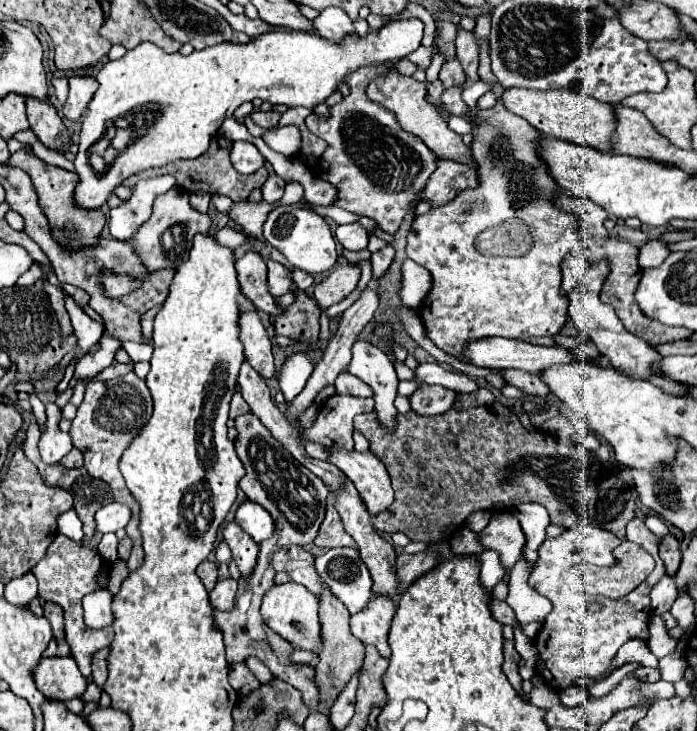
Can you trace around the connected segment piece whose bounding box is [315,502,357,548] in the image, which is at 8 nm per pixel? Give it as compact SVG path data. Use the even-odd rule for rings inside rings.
M327 502L327 514L325 514L321 530L319 530L317 538L315 538L315 546L319 546L319 548L335 548L335 546L357 548L355 542L351 540L351 536L345 532L341 516L335 510L333 502Z

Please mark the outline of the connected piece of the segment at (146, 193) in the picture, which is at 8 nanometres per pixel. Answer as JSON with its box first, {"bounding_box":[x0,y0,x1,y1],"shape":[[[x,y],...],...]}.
{"bounding_box":[109,176,175,240],"shape":[[[159,176],[139,180],[129,196],[121,206],[111,208],[109,216],[109,232],[115,240],[131,240],[133,234],[149,220],[153,202],[157,194],[165,194],[175,186],[175,176]]]}

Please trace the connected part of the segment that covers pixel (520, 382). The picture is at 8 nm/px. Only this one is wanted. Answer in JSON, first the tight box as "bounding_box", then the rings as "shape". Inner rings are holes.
{"bounding_box":[497,370,549,398],"shape":[[[497,370],[497,372],[499,372],[509,384],[525,390],[525,392],[531,394],[531,396],[541,396],[541,398],[545,398],[545,396],[549,394],[547,384],[545,384],[539,376],[535,376],[535,374],[531,374],[531,372],[525,372],[525,370]]]}

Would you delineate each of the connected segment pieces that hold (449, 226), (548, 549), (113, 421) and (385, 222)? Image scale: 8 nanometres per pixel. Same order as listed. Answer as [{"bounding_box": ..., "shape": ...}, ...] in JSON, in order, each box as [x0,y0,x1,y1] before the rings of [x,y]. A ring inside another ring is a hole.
[{"bounding_box":[407,102,579,362],"shape":[[[497,102],[489,110],[477,112],[475,142],[471,144],[473,158],[477,162],[479,186],[473,190],[463,190],[447,206],[433,208],[423,216],[413,220],[411,232],[407,236],[407,256],[417,264],[425,266],[433,276],[433,286],[421,306],[417,308],[419,318],[425,326],[431,342],[445,354],[469,362],[465,358],[465,346],[473,340],[487,336],[503,336],[515,340],[529,340],[533,336],[555,336],[567,322],[567,296],[561,292],[561,260],[579,242],[579,224],[575,214],[561,212],[553,206],[555,190],[561,192],[555,180],[547,174],[547,166],[537,156],[535,138],[541,134],[531,128],[523,118],[511,114],[503,102]],[[509,218],[523,220],[529,226],[533,246],[525,256],[503,258],[503,256],[483,256],[475,250],[475,238],[487,228],[499,226]]]},{"bounding_box":[529,518,665,690],"shape":[[[635,518],[627,526],[627,540],[643,546],[657,562],[655,570],[649,574],[649,578],[637,586],[629,596],[623,600],[607,600],[603,602],[599,612],[590,613],[584,607],[584,599],[578,598],[580,585],[583,582],[583,564],[571,566],[571,546],[575,542],[581,542],[581,536],[589,536],[591,528],[589,524],[577,526],[571,530],[565,530],[557,538],[547,538],[543,546],[539,546],[539,562],[531,570],[529,576],[529,586],[533,586],[541,596],[549,598],[553,608],[551,614],[545,618],[543,628],[539,630],[535,644],[539,652],[539,674],[543,680],[555,688],[555,690],[565,690],[577,680],[587,678],[587,680],[599,680],[605,672],[611,670],[611,660],[615,658],[617,650],[631,638],[639,640],[649,640],[649,618],[651,618],[651,600],[649,592],[659,582],[659,578],[665,574],[663,560],[659,558],[659,536],[655,536],[643,520]]]},{"bounding_box":[71,372,153,548],"shape":[[[129,372],[121,378],[109,380],[109,382],[89,382],[85,390],[85,400],[77,410],[77,416],[73,418],[71,426],[71,440],[73,446],[79,448],[85,456],[85,468],[93,478],[99,478],[107,482],[113,490],[113,496],[117,502],[127,504],[133,512],[131,522],[127,524],[127,536],[133,540],[135,548],[141,544],[139,534],[139,504],[127,490],[123,476],[119,472],[119,458],[123,450],[129,446],[131,438],[139,434],[139,430],[149,422],[153,414],[153,400],[149,394],[149,388],[145,386],[145,380],[141,380],[135,372]]]},{"bounding_box":[305,66,437,234],"shape":[[[381,66],[347,74],[349,94],[329,108],[329,118],[311,112],[305,124],[315,136],[329,142],[329,148],[319,162],[319,176],[337,188],[335,206],[365,214],[373,218],[381,230],[395,234],[417,192],[425,188],[429,174],[435,170],[437,156],[417,136],[403,130],[395,114],[367,98],[365,88],[369,80],[385,70],[387,68]]]}]

